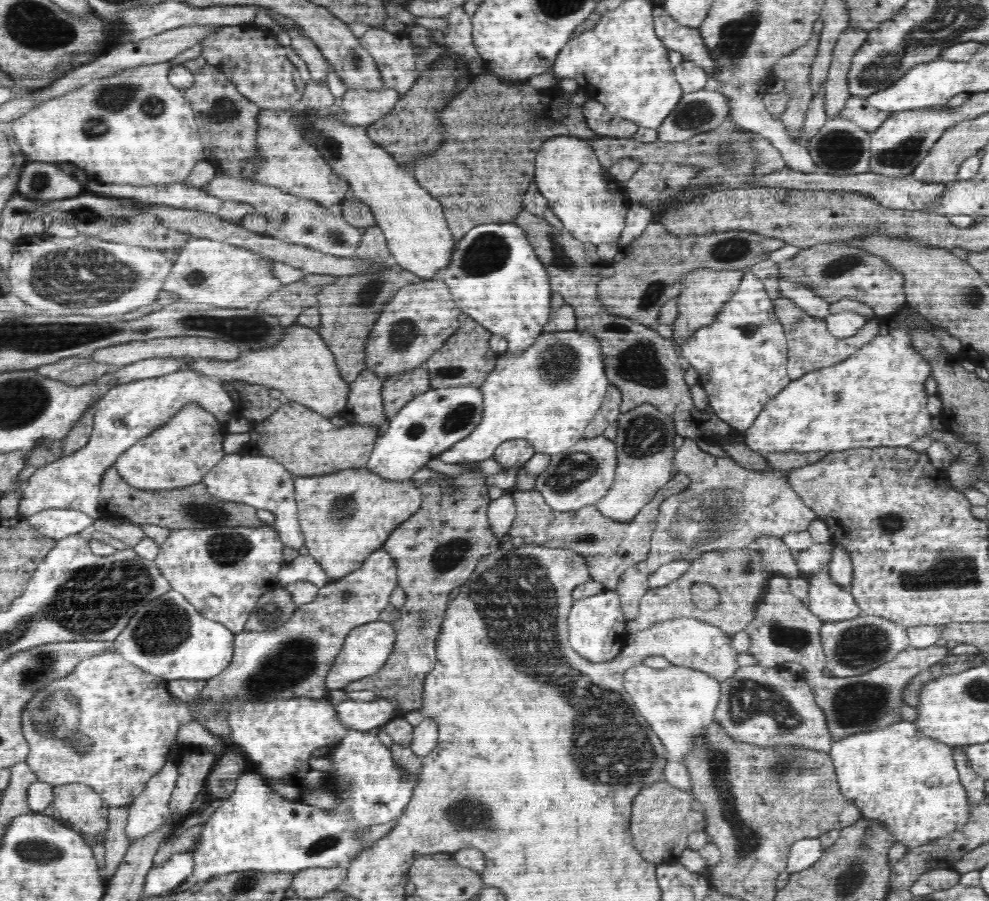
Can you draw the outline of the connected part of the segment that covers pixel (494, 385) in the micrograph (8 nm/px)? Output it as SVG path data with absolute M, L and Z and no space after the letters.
M574 330L540 334L536 342L525 351L500 354L495 367L480 385L484 395L484 411L475 429L462 440L453 444L437 458L450 464L477 462L493 458L494 451L508 440L527 440L536 453L547 455L564 452L584 437L586 427L602 407L608 393L609 382L604 373L604 359L600 353L600 342L592 334L579 334Z

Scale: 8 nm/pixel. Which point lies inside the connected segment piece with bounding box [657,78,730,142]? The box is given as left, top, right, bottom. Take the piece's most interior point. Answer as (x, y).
(703, 110)

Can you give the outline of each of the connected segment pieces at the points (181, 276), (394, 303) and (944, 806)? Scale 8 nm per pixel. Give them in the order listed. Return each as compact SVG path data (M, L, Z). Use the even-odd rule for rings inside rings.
M191 236L176 253L174 266L164 282L163 290L192 303L227 309L247 308L281 290L283 284L273 274L274 264L270 257L262 253L222 241Z
M425 280L418 284L408 284L404 286L392 298L392 301L381 310L377 322L373 325L370 337L364 345L366 351L366 369L376 373L380 380L386 377L411 371L416 367L423 366L439 348L442 348L450 336L457 332L460 324L459 318L462 311L454 303L454 297L450 293L450 288L442 280Z
M898 721L890 724L889 727L870 729L866 732L854 733L853 735L844 737L844 740L836 740L831 746L830 756L834 763L836 777L838 785L840 786L840 792L849 802L853 802L861 810L862 818L867 820L878 820L881 822L884 829L890 830L890 833L894 835L894 843L902 843L906 845L906 851L912 850L917 846L922 846L931 840L944 836L945 834L954 832L957 828L963 827L970 818L970 809L973 807L968 803L967 792L964 786L961 784L959 773L957 772L957 766L953 758L954 748L946 744L942 744L936 740L928 738L925 734L922 734L917 730L915 723L910 721Z

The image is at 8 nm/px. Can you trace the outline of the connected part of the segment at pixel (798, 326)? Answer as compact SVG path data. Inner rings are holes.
M783 295L775 300L775 313L779 322L783 325L787 337L787 369L792 381L804 376L807 372L829 367L846 360L849 356L858 352L859 348L874 340L880 334L880 328L883 325L880 318L872 318L855 336L838 339L829 332L825 319L808 315L804 309L798 307L792 300L785 298Z

